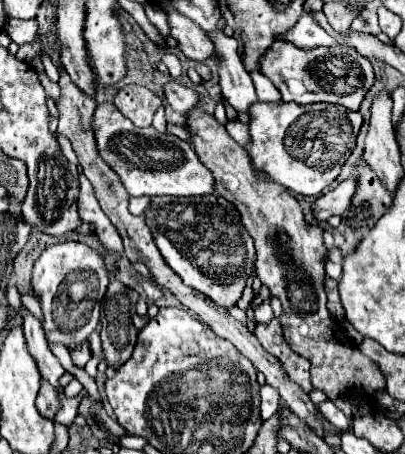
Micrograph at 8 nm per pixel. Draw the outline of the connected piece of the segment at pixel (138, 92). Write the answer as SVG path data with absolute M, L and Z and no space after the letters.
M126 85L116 93L114 105L136 127L148 127L152 125L152 117L162 101L142 85Z

